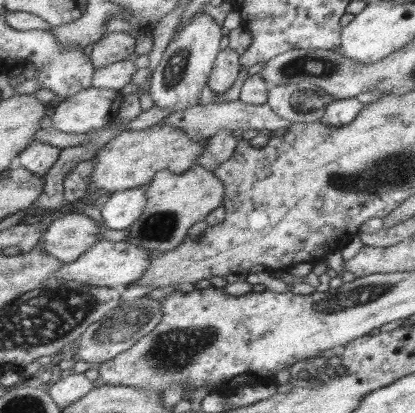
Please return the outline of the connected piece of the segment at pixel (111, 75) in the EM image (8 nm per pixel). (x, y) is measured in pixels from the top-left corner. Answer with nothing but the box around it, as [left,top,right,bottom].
[91,59,136,91]

